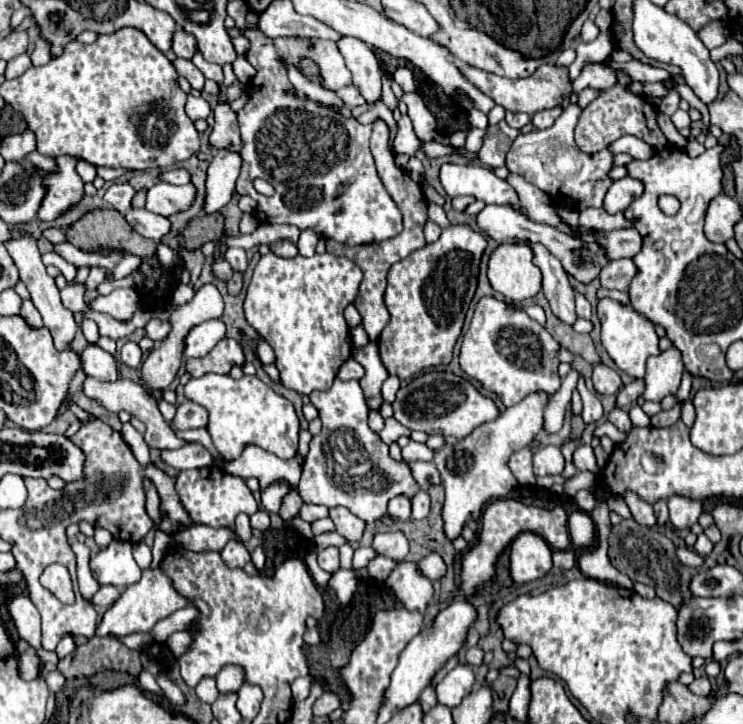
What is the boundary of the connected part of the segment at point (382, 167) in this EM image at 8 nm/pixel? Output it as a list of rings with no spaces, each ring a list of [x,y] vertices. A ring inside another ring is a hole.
[[[375,120],[373,122],[373,134],[371,134],[371,152],[373,152],[373,158],[375,158],[375,166],[377,166],[377,172],[379,172],[379,178],[383,180],[389,196],[393,198],[393,202],[397,204],[397,208],[401,210],[403,214],[403,230],[401,234],[385,240],[385,242],[377,242],[377,244],[367,244],[367,246],[345,246],[345,244],[339,244],[335,240],[327,240],[327,252],[329,254],[341,254],[349,260],[353,260],[361,272],[363,272],[363,282],[361,282],[361,288],[359,288],[359,294],[355,298],[355,308],[359,310],[361,318],[363,318],[363,328],[365,332],[369,334],[371,342],[377,342],[381,330],[389,324],[389,312],[387,312],[387,306],[383,302],[383,296],[385,296],[385,288],[387,288],[387,272],[389,268],[407,258],[411,252],[415,252],[417,248],[423,248],[425,246],[425,238],[423,238],[423,226],[427,222],[427,200],[423,196],[423,190],[419,184],[415,184],[409,174],[401,168],[395,166],[393,162],[393,154],[389,152],[389,128],[383,120]]]

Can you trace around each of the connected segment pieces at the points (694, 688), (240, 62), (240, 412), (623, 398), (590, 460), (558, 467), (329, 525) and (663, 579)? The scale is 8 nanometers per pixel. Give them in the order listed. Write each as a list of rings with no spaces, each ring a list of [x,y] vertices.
[[[701,676],[701,678],[695,678],[691,684],[689,684],[689,690],[697,696],[709,696],[709,690],[711,690],[711,684],[709,684],[709,678],[707,676]]]
[[[239,56],[239,58],[233,62],[233,72],[235,72],[235,76],[237,76],[237,80],[239,80],[241,84],[247,84],[249,78],[253,78],[253,66],[251,66],[243,56]]]
[[[205,374],[201,378],[195,378],[195,380],[189,380],[185,384],[185,396],[187,400],[193,400],[201,406],[205,406],[209,410],[209,434],[213,438],[213,444],[215,448],[225,456],[225,458],[237,458],[239,456],[239,450],[245,446],[245,444],[255,444],[275,456],[281,456],[281,458],[293,458],[297,454],[297,438],[299,438],[299,418],[295,414],[295,408],[293,404],[275,394],[271,386],[267,386],[265,382],[261,382],[257,376],[243,376],[241,380],[233,380],[231,376],[227,374]]]
[[[635,380],[635,382],[627,384],[627,386],[623,386],[619,390],[619,394],[617,394],[617,404],[615,406],[617,408],[623,408],[627,404],[633,404],[637,400],[637,396],[641,396],[641,390],[645,390],[643,380]]]
[[[579,446],[575,452],[573,452],[573,464],[577,470],[589,470],[593,474],[599,476],[599,468],[597,468],[597,462],[595,462],[595,454],[593,454],[593,448],[591,446]]]
[[[557,446],[537,448],[533,454],[533,466],[535,466],[535,476],[561,474],[565,468],[565,458],[561,454],[561,448],[557,448]]]
[[[323,518],[323,520],[317,520],[311,524],[311,530],[315,536],[319,534],[325,534],[325,532],[333,532],[335,530],[335,524],[331,522],[331,518]]]
[[[623,520],[611,530],[609,558],[613,566],[617,566],[617,570],[627,574],[633,582],[641,582],[641,584],[645,584],[645,566],[647,566],[647,586],[653,586],[661,600],[679,608],[683,602],[691,598],[687,584],[689,578],[693,576],[693,570],[679,562],[673,542],[665,534],[655,534],[655,532],[657,532],[655,528],[641,526],[635,520]]]

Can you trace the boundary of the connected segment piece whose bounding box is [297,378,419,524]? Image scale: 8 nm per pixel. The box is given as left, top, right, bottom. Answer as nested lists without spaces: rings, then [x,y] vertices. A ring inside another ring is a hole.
[[[335,380],[327,392],[313,392],[311,404],[319,410],[323,422],[321,434],[313,436],[309,454],[303,462],[303,474],[299,480],[299,496],[305,504],[321,504],[327,508],[345,506],[367,524],[379,520],[387,512],[387,502],[397,494],[409,494],[413,498],[419,490],[409,466],[389,456],[389,446],[381,442],[367,426],[369,408],[357,380]],[[339,444],[347,444],[347,450]]]

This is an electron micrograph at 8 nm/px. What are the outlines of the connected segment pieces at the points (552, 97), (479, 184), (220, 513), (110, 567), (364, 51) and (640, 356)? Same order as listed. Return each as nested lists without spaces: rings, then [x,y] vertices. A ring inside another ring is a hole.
[[[541,64],[533,76],[519,78],[519,80],[511,80],[511,78],[503,78],[503,76],[497,76],[497,74],[489,74],[489,72],[471,68],[471,66],[463,68],[463,74],[483,94],[491,96],[495,100],[495,104],[501,104],[509,112],[535,114],[535,112],[541,112],[541,110],[547,110],[547,108],[555,108],[555,106],[563,104],[563,98],[569,100],[569,96],[573,92],[569,70],[565,66],[555,66],[555,64]]]
[[[443,164],[441,166],[441,184],[445,192],[455,196],[475,196],[477,200],[483,200],[485,204],[509,204],[517,212],[525,214],[517,192],[507,184],[507,180],[501,180],[493,174],[491,168],[485,168],[481,164]]]
[[[215,466],[209,468],[199,468],[199,470],[183,470],[177,476],[177,484],[175,484],[179,498],[185,506],[185,510],[189,512],[189,516],[193,518],[195,524],[205,524],[211,528],[229,528],[233,530],[235,526],[235,516],[239,512],[245,514],[255,514],[259,510],[257,500],[253,498],[251,490],[247,488],[243,478],[237,478],[233,474],[227,474]]]
[[[113,540],[109,548],[101,550],[91,558],[91,570],[99,584],[111,584],[117,588],[127,588],[141,580],[141,568],[137,566],[131,544]]]
[[[343,36],[337,46],[353,74],[353,84],[359,88],[367,104],[381,102],[381,72],[375,54],[365,46],[365,42],[349,36]]]
[[[609,298],[599,300],[597,316],[601,322],[601,344],[611,356],[611,360],[617,364],[617,368],[627,372],[631,378],[643,378],[645,360],[649,356],[661,354],[659,344],[657,344],[659,338],[655,334],[655,326],[647,318],[641,318],[641,314],[637,314],[631,306],[621,306],[619,302],[609,300]]]

